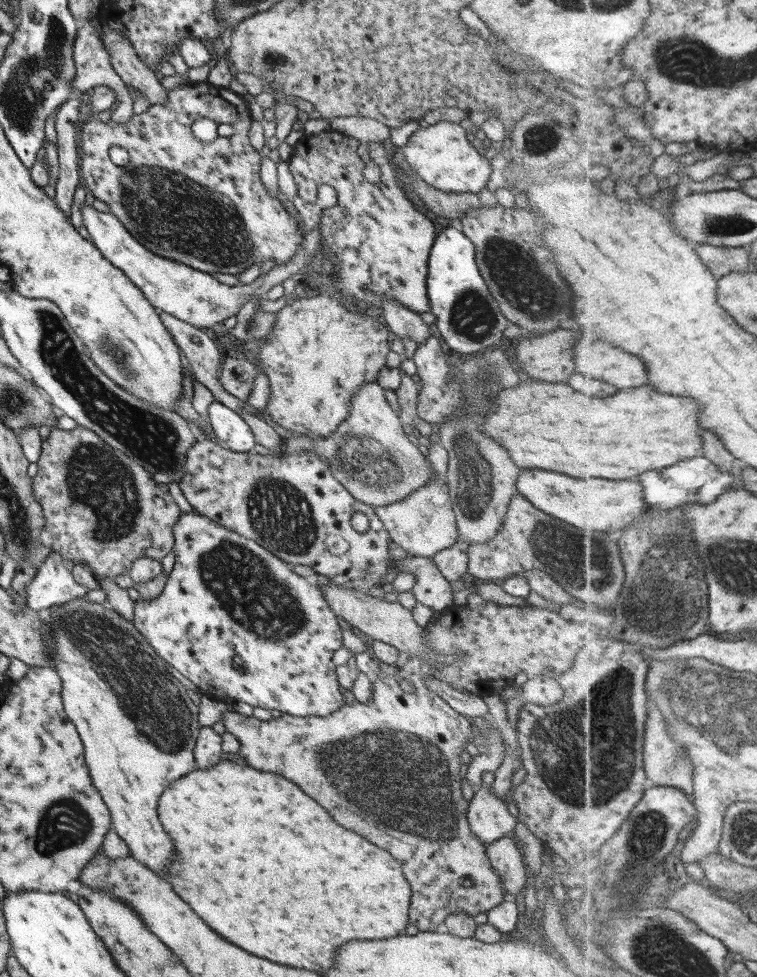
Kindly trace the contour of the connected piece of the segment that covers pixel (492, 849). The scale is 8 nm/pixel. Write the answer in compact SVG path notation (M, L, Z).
M509 834L488 842L485 852L490 865L502 880L501 886L505 893L516 894L524 886L526 874L524 870L520 843Z

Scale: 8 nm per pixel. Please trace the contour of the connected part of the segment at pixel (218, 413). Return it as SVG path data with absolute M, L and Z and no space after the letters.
M213 401L207 409L209 426L215 438L236 454L246 454L253 448L253 433L247 423L234 411Z

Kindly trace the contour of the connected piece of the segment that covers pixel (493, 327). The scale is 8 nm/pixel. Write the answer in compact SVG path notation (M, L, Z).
M456 225L443 228L429 250L425 288L430 312L437 318L435 323L443 342L448 348L461 356L480 354L481 351L505 344L504 330L509 323L501 314L494 299L479 275L474 259L474 248L471 242L459 231Z

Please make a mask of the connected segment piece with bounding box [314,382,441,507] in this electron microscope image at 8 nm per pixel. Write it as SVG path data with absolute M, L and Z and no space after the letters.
M375 382L361 385L350 398L347 416L339 424L339 428L331 434L331 440L319 442L321 450L314 453L320 456L332 471L333 479L339 486L349 492L353 498L364 502L367 506L387 506L387 503L399 502L408 494L425 486L431 480L439 480L428 459L418 451L416 444L411 444L405 437L405 429L400 425L395 412L384 401L382 388Z

